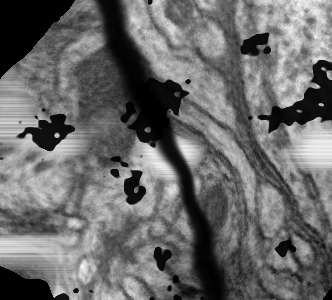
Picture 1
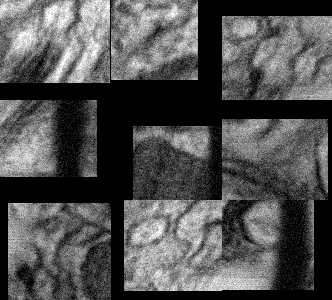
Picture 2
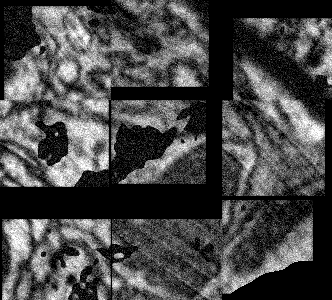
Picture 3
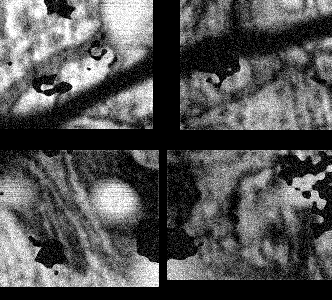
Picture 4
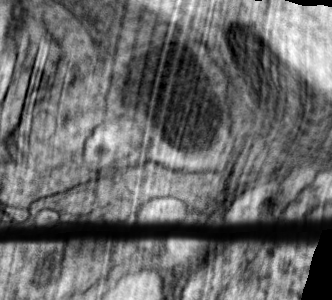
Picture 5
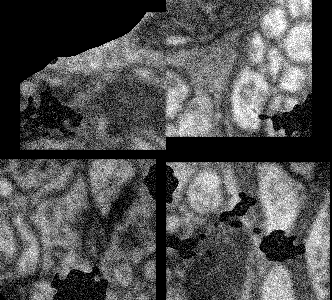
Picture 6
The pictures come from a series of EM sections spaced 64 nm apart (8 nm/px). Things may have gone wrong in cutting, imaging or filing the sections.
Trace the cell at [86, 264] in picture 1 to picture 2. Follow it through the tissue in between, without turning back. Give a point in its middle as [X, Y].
[94, 211]

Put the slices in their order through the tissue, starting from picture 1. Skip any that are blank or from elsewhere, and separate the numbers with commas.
1, 2, 3, 4, 5, 6

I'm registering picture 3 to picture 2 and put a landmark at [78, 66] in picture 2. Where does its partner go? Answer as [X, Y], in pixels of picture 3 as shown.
[282, 119]

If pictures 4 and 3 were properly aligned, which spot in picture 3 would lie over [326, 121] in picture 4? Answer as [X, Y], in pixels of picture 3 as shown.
[13, 144]

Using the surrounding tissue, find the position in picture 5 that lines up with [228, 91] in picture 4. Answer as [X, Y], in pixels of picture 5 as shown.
[85, 190]

